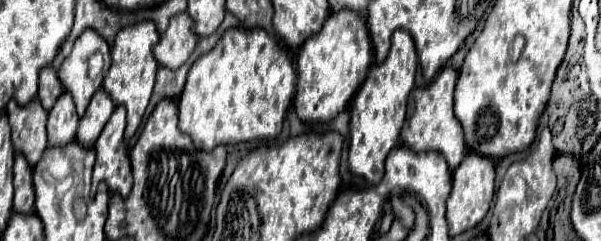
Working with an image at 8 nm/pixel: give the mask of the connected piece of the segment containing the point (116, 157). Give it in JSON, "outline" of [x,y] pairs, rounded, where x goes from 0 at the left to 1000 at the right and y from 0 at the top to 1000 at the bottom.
{"outline":[[[195,440],[185,498],[175,515],[165,581],[158,589],[158,705],[155,755],[178,755],[185,797],[211,813],[218,788],[218,680],[211,647],[211,598],[205,573],[208,548],[208,448]]]}

